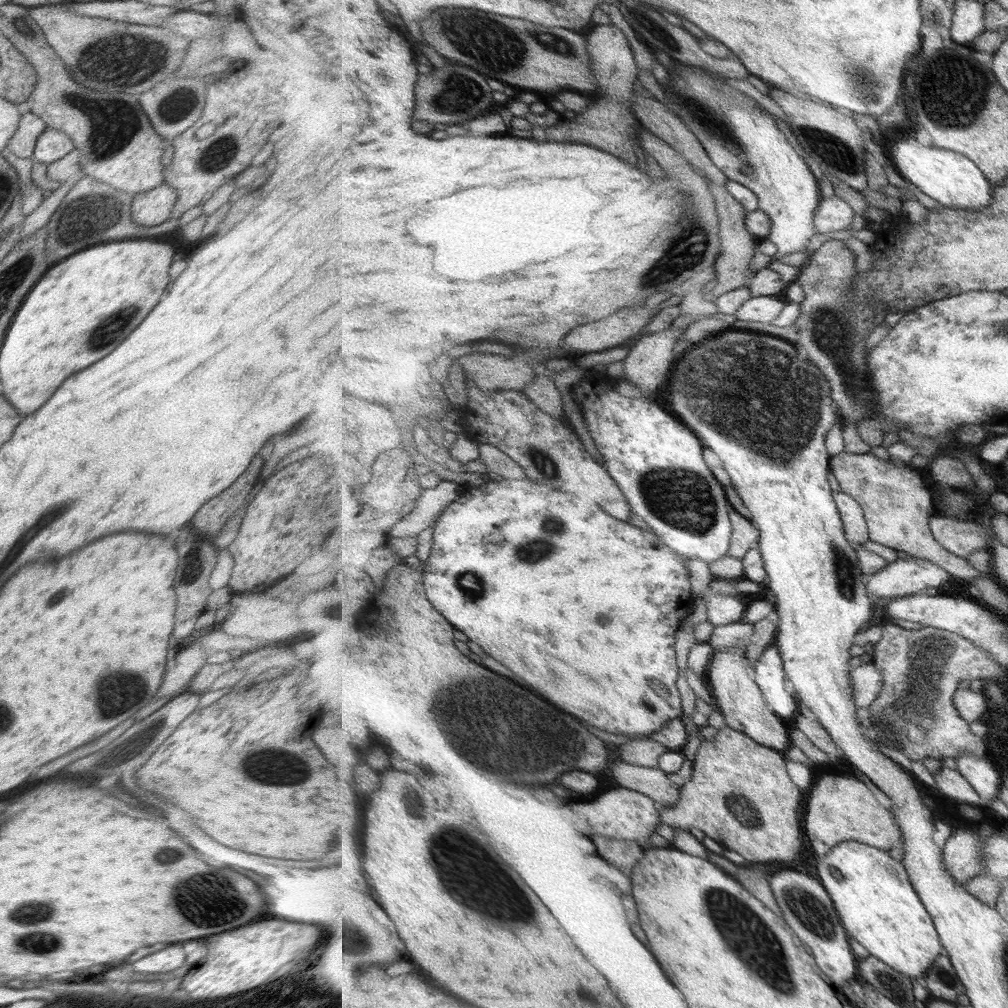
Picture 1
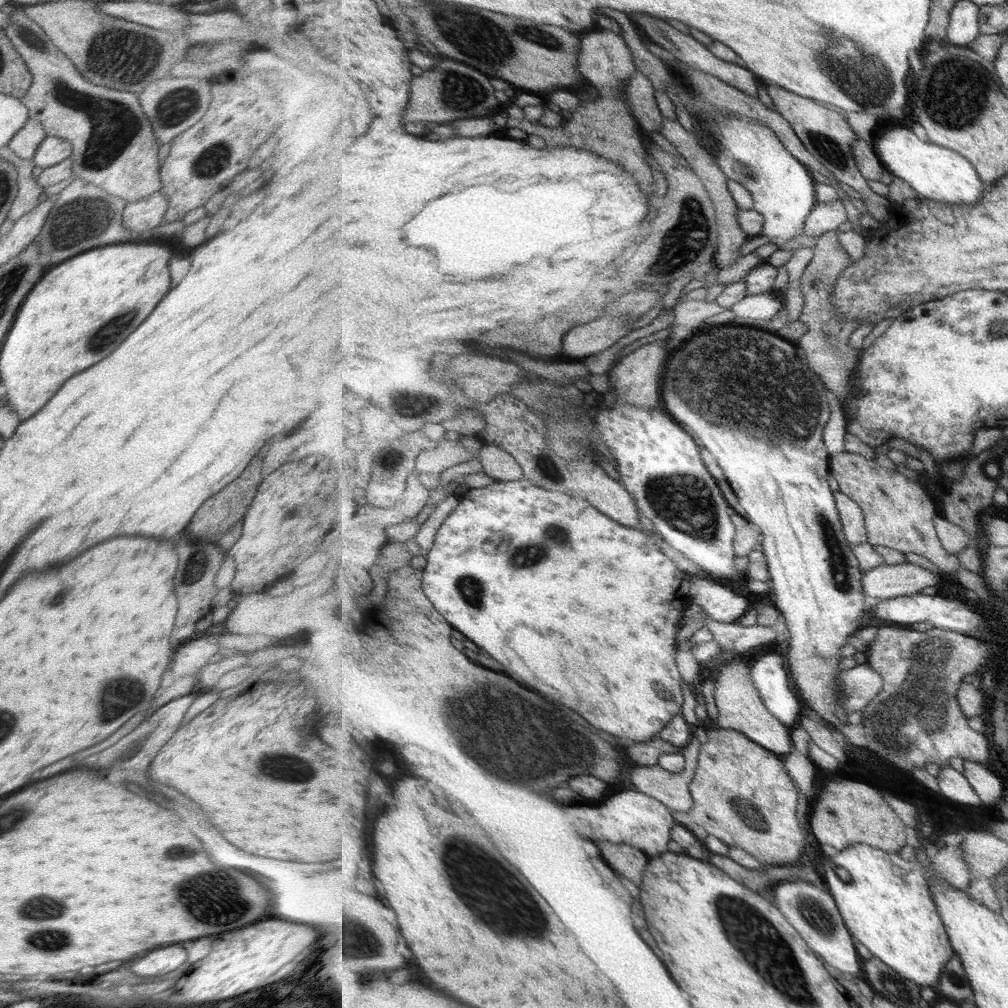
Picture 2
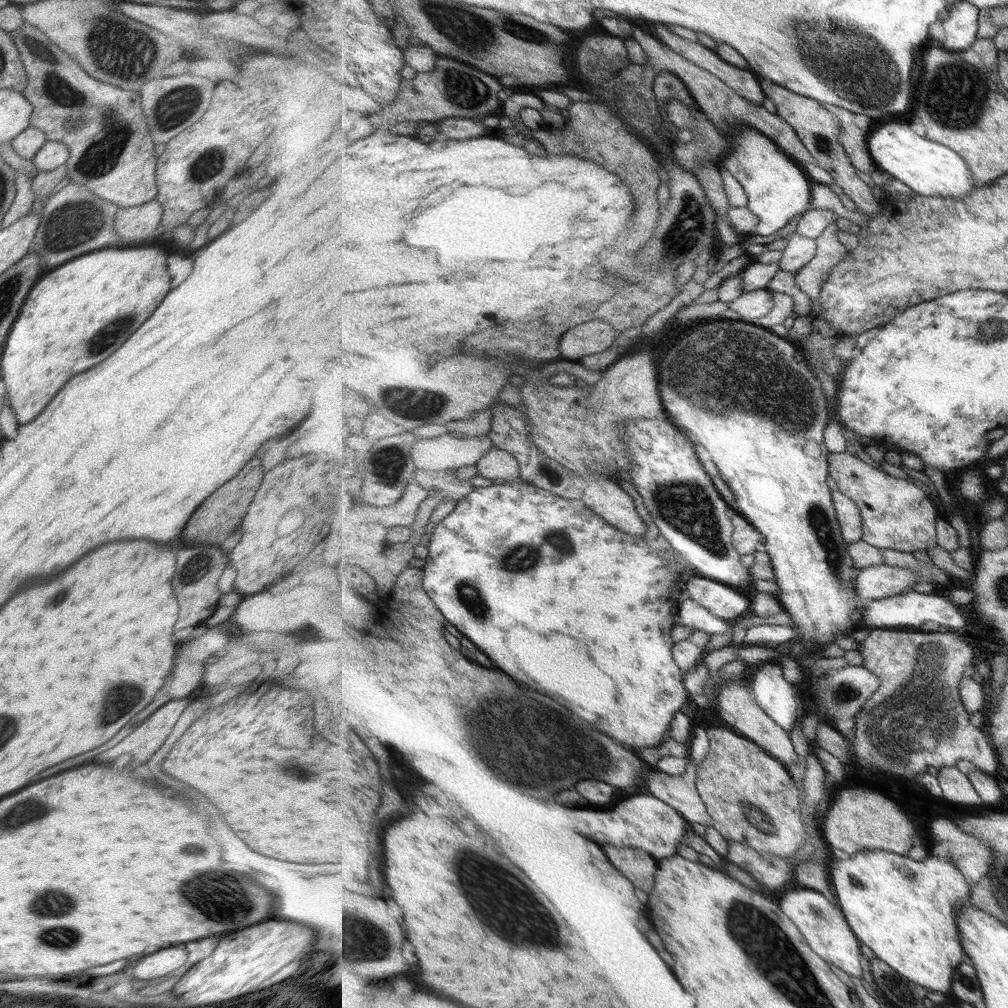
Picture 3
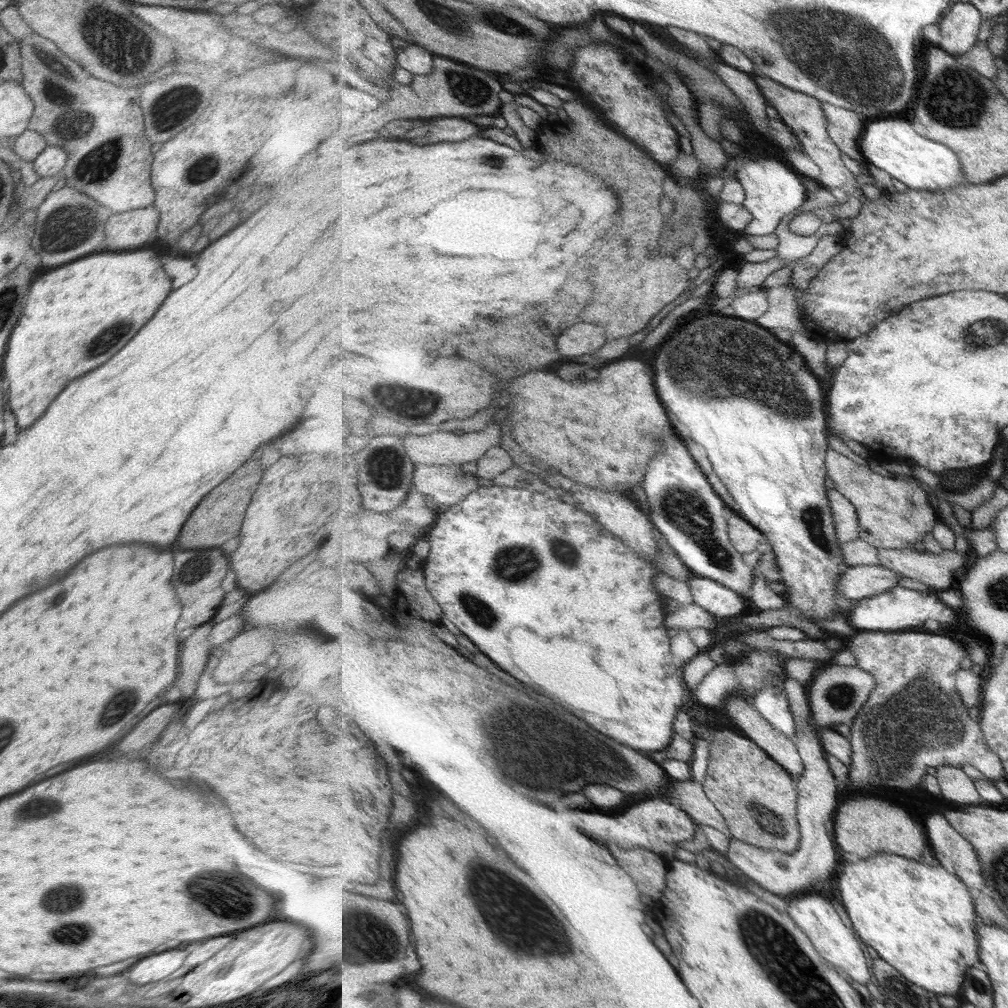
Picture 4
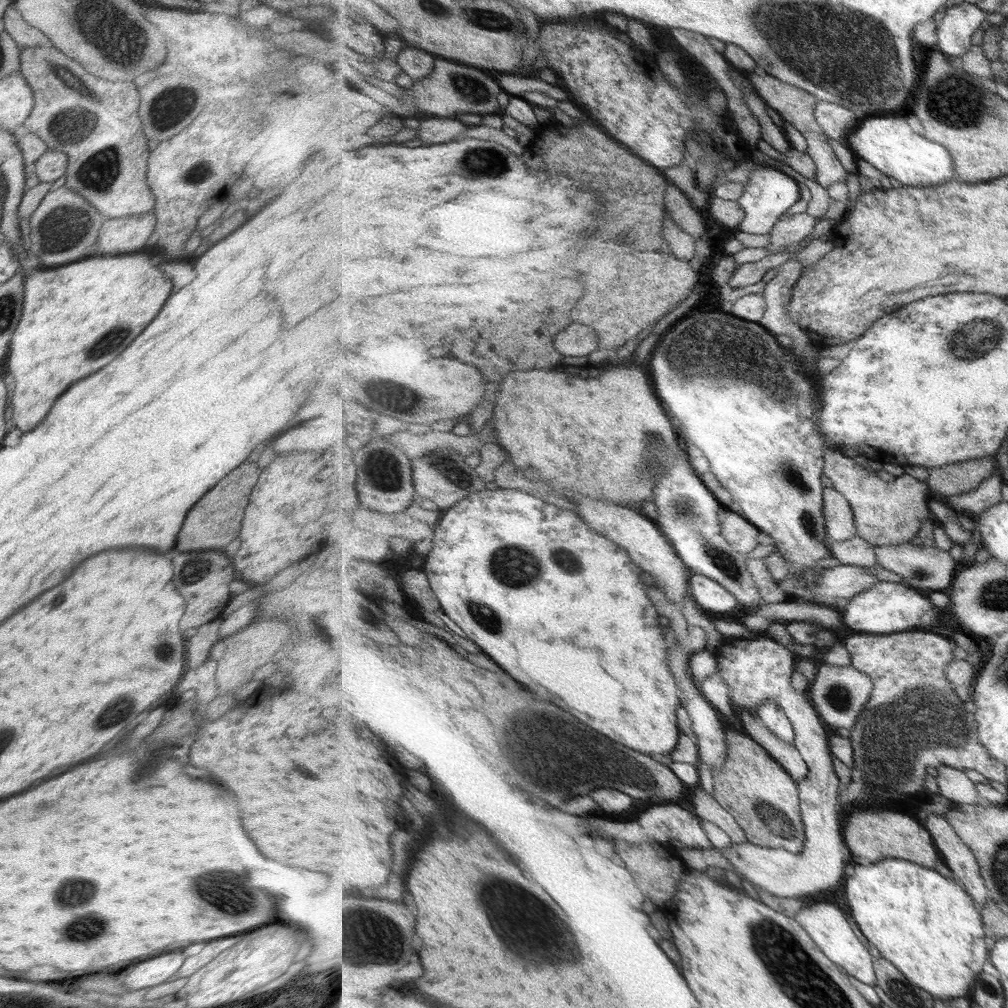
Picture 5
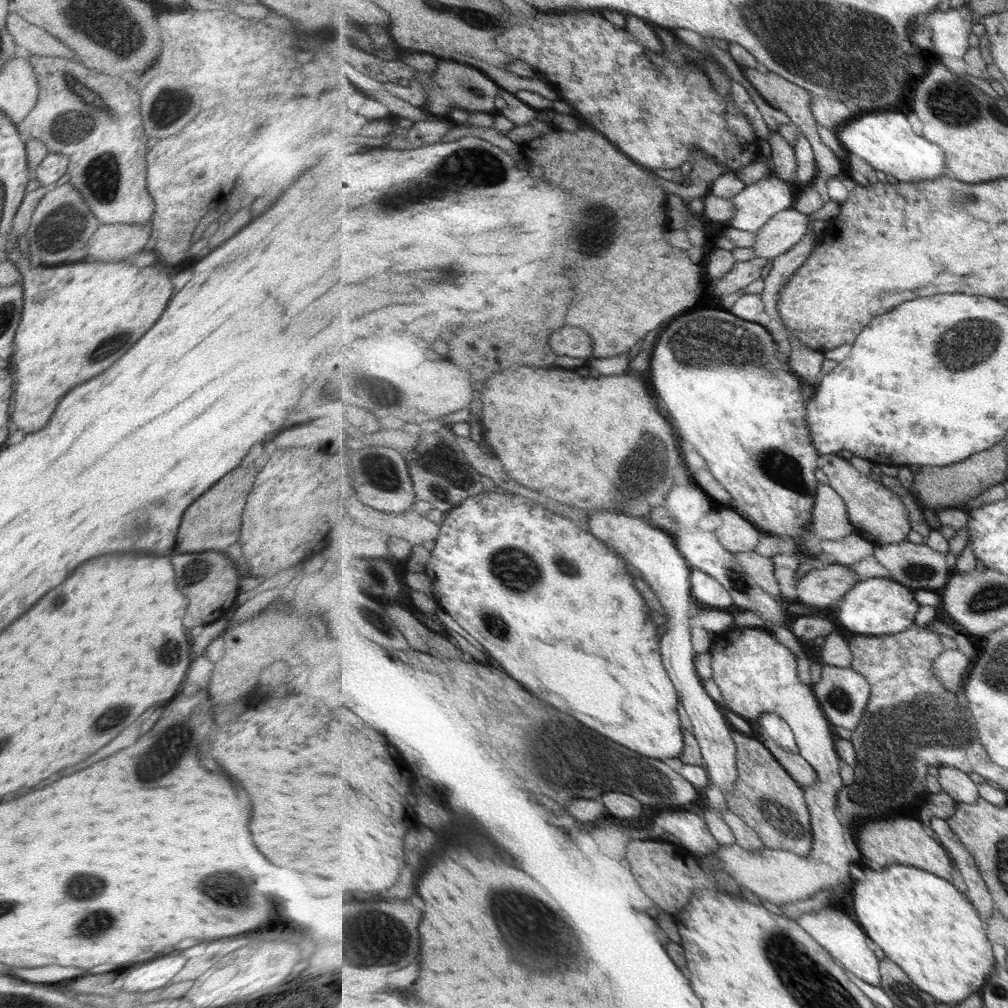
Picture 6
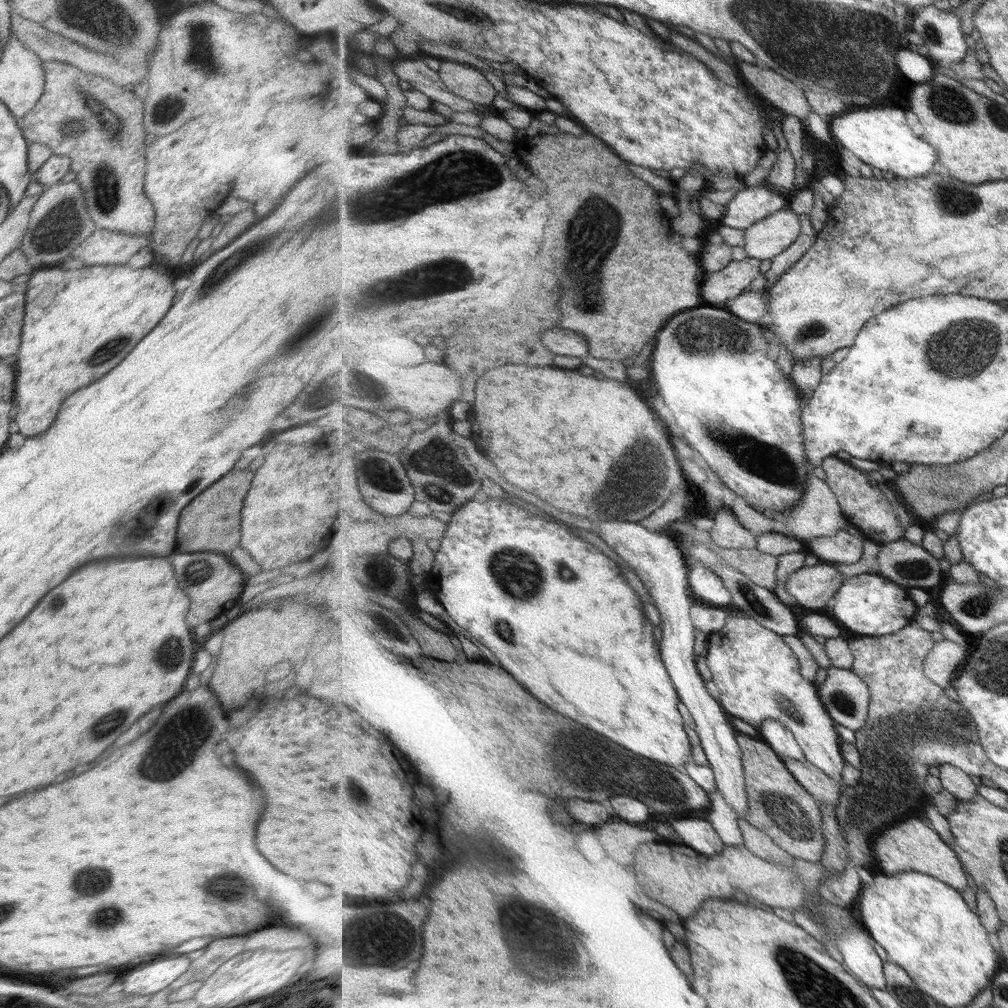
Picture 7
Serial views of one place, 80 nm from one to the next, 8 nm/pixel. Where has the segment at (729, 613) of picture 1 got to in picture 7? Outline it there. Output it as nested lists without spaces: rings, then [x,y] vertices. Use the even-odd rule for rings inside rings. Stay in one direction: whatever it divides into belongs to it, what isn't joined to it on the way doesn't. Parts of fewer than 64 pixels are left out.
[[[690,561],[690,585],[699,598],[710,606],[729,606],[732,604],[731,593],[727,590],[720,576],[717,576],[702,562]]]

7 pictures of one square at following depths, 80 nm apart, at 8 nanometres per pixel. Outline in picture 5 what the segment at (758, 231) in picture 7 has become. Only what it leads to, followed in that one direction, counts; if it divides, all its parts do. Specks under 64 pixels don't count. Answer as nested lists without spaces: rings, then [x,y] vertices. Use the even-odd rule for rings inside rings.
[[[809,212],[797,215],[783,215],[777,225],[771,231],[772,244],[768,246],[770,254],[785,252],[786,248],[793,243],[801,242],[808,238],[816,228],[818,220]]]

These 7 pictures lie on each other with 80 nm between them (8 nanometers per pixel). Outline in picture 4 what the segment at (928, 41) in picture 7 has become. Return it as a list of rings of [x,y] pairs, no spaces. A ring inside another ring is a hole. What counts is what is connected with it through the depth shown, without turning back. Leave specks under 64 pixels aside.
[[[957,1],[939,23],[942,37],[937,46],[952,55],[969,54],[979,40],[982,22],[983,15],[976,6],[970,2]]]

